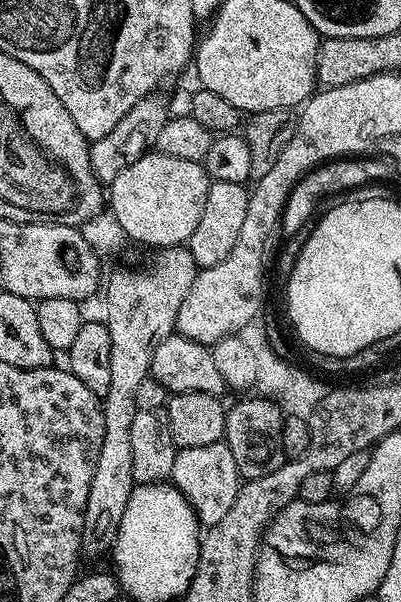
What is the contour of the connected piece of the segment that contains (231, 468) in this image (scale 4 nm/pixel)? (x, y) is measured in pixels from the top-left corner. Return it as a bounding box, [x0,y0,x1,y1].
[169,442,240,526]

